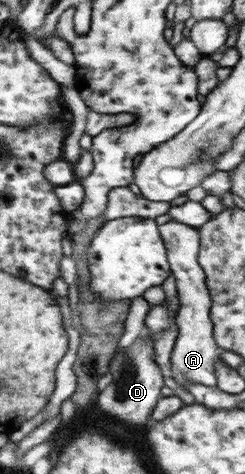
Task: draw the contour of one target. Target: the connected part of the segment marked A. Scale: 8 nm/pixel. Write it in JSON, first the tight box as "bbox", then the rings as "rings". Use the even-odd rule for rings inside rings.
{"bbox":[160,220,222,390],"rings":[[[171,220],[160,226],[160,234],[164,238],[165,245],[168,246],[168,259],[172,266],[180,301],[180,309],[176,316],[179,333],[171,353],[173,378],[185,390],[188,390],[189,383],[217,387],[215,359],[221,356],[222,351],[214,337],[214,322],[210,315],[212,296],[206,283],[206,273],[199,262],[200,229]]]}

